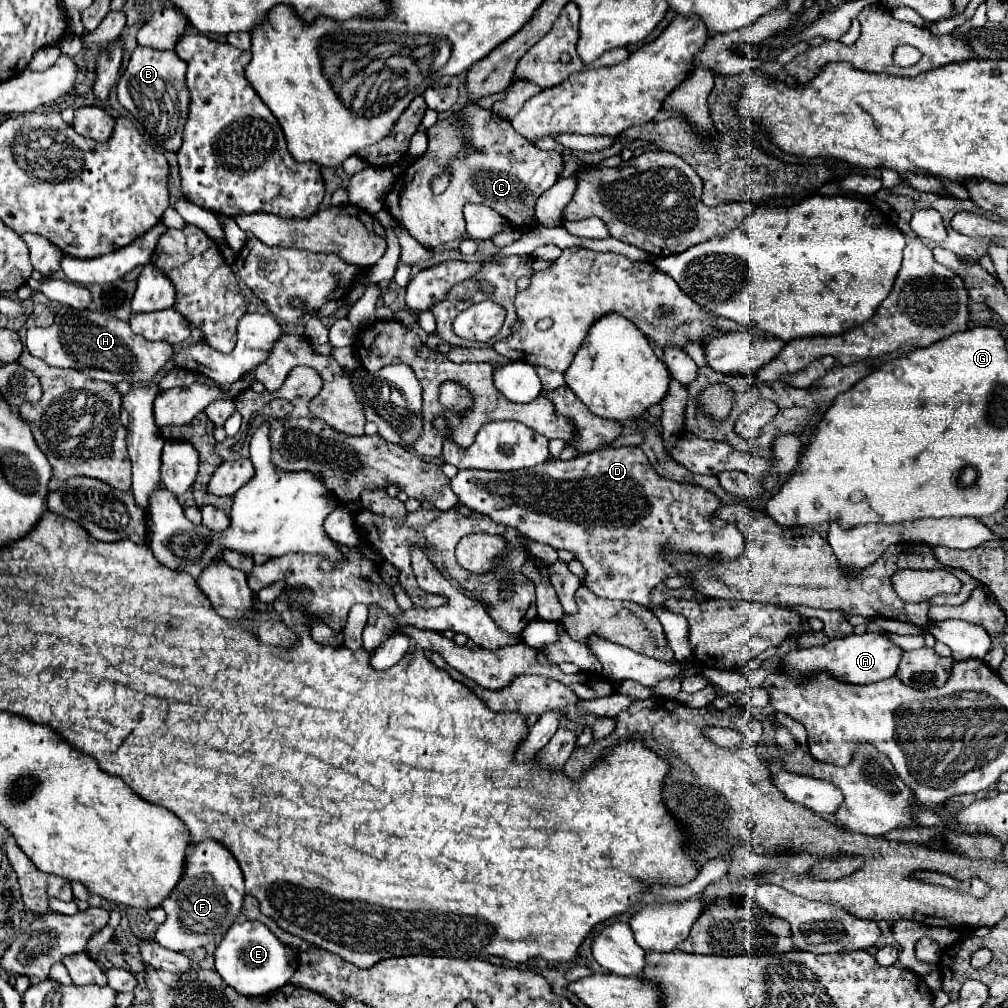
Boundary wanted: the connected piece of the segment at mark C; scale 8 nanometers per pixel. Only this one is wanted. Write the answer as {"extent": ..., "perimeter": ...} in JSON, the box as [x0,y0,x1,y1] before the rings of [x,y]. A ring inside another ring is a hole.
{"extent":[386,106,562,248],"perimeter":[[[466,106],[460,114],[438,120],[428,134],[428,150],[406,168],[398,178],[396,188],[386,196],[386,208],[394,220],[398,220],[412,238],[422,246],[432,248],[460,238],[466,230],[462,204],[476,202],[486,204],[508,218],[512,226],[530,226],[534,222],[534,202],[556,182],[562,170],[562,156],[558,152],[538,150],[532,142],[522,138],[510,124],[500,120],[492,110],[480,106]],[[464,132],[470,132],[474,144],[440,146],[444,140],[464,142]],[[484,148],[486,152],[478,152]],[[434,162],[440,170],[452,172],[450,184],[442,194],[432,194],[430,184],[434,180]]]}

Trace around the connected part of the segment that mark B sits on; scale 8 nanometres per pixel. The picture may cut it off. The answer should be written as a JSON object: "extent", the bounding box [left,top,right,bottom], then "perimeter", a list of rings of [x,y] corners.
{"extent":[118,46,190,152],"perimeter":[[[138,46],[118,82],[118,102],[136,118],[144,132],[164,152],[178,152],[182,132],[190,112],[190,92],[186,88],[186,62],[174,50],[152,50]]]}

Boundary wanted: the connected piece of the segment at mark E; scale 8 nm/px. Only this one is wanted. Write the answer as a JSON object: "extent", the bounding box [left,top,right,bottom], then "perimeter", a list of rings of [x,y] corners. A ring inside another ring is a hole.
{"extent":[214,922,294,996],"perimeter":[[[234,922],[214,952],[214,968],[222,982],[242,996],[262,996],[288,982],[294,966],[294,950],[286,948],[268,926],[260,922]]]}

